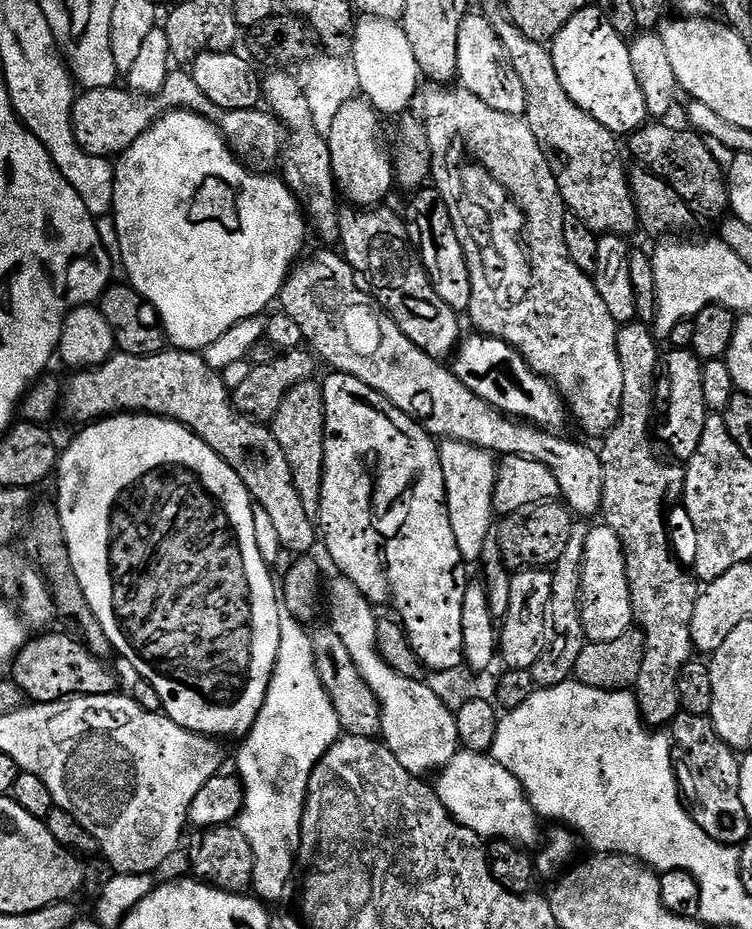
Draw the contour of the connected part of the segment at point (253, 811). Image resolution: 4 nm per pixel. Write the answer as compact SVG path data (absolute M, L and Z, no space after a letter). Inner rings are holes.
M281 607L280 641L274 674L270 678L270 686L266 690L262 710L252 729L243 737L244 745L236 756L237 770L235 769L244 787L244 802L238 817L238 827L252 851L251 891L261 901L283 901L289 891L290 879L300 847L300 827L304 821L304 803L308 797L310 774L316 763L324 757L326 750L330 750L330 746L334 746L334 742L340 739L341 735L338 714L334 714L334 704L330 702L330 694L326 694L318 678L309 629L293 616L288 607Z

